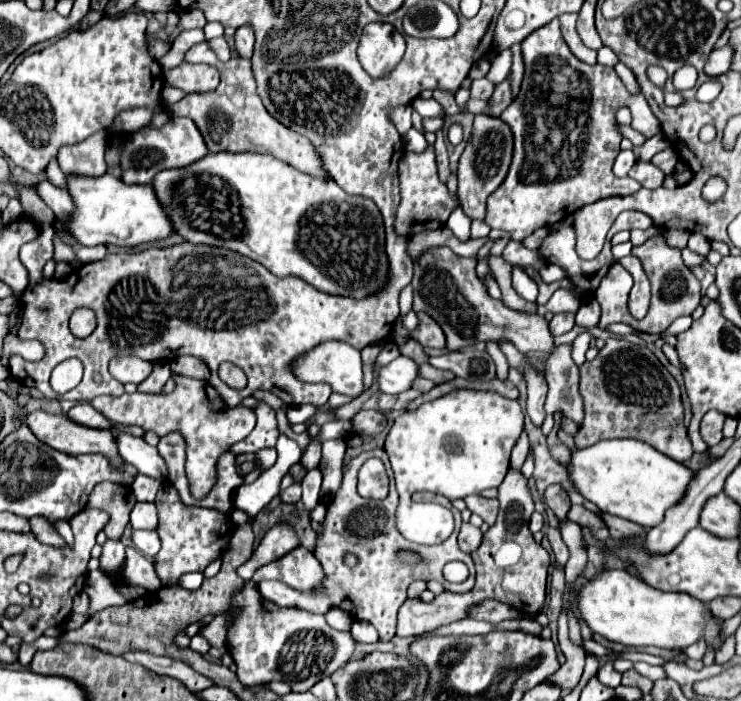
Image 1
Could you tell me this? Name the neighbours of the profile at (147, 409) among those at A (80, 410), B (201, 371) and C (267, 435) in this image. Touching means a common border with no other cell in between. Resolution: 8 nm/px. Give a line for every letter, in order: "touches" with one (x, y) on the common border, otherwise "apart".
A: touches (100, 413)
B: touches (190, 377)
C: touches (249, 433)

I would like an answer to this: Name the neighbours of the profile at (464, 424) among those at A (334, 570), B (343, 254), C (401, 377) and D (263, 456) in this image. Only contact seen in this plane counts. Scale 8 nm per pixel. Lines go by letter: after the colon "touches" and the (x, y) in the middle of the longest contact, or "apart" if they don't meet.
A: touches (392, 471)
B: apart
C: apart
D: apart

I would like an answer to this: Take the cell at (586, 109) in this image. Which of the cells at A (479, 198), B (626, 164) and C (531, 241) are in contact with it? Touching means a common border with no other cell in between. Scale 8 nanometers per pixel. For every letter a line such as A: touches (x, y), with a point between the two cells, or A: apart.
A: touches (508, 166)
B: touches (612, 168)
C: touches (535, 231)

